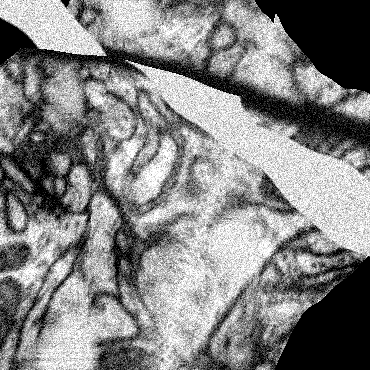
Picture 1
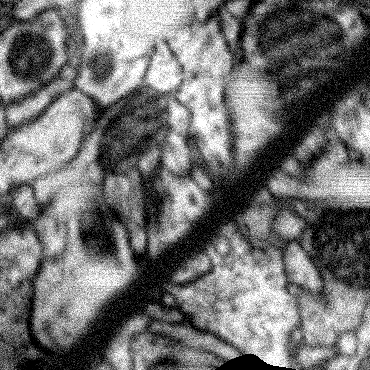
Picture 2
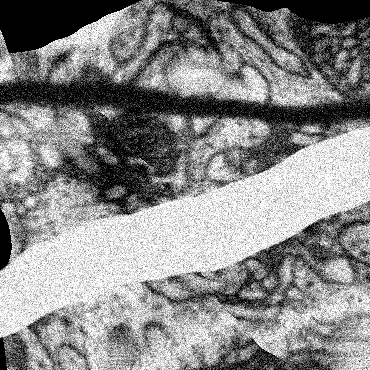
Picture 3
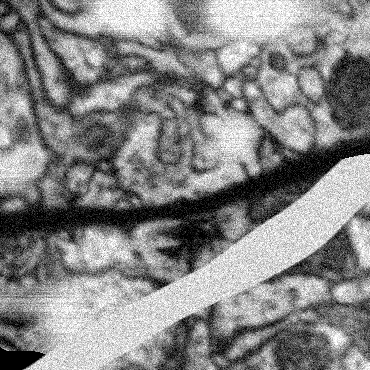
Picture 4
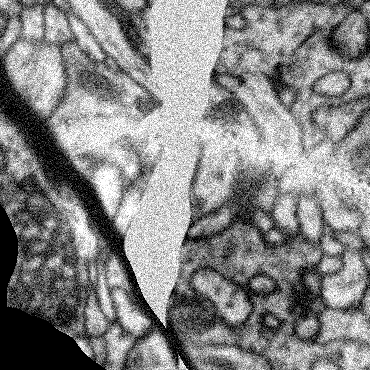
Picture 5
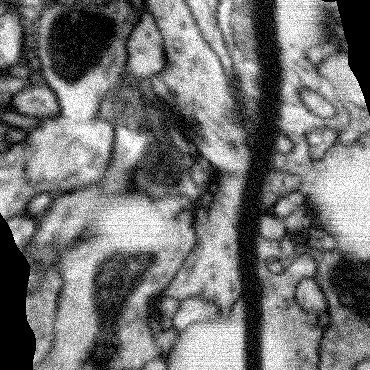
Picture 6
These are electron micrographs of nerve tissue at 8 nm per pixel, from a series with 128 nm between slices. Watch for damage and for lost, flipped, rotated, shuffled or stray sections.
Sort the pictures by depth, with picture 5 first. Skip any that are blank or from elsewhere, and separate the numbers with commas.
5, 3, 4, 2, 6, 1

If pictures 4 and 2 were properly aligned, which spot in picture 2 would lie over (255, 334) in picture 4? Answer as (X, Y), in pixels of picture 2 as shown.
(40, 117)

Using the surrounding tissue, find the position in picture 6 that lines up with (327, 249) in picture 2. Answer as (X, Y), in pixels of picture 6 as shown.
(333, 291)

